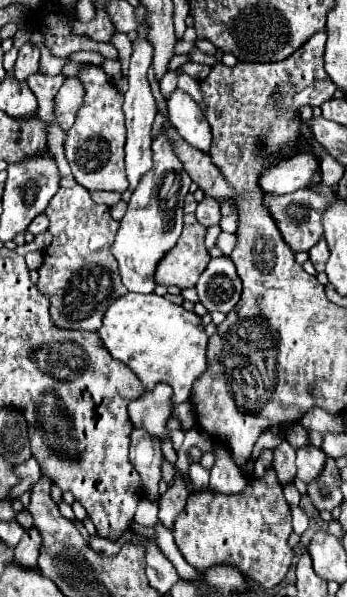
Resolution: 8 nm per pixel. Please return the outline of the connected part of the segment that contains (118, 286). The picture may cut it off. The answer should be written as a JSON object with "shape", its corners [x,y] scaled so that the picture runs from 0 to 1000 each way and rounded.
{"shape":[[[141,211],[141,245],[159,261],[176,302],[170,318],[147,332],[130,358],[147,369],[141,389],[153,395],[147,412],[130,419],[124,446],[112,449],[107,482],[147,503],[147,533],[170,549],[205,553],[285,553],[308,513],[366,492],[343,466],[343,442],[320,425],[320,409],[343,375],[320,365],[320,352],[297,342],[274,342],[251,315],[216,305],[199,271],[182,255],[182,218]]]}

